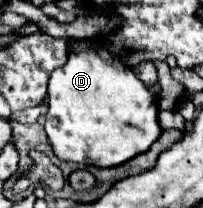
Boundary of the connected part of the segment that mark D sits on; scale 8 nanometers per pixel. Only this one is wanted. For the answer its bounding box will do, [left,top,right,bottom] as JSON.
[45,40,161,168]

